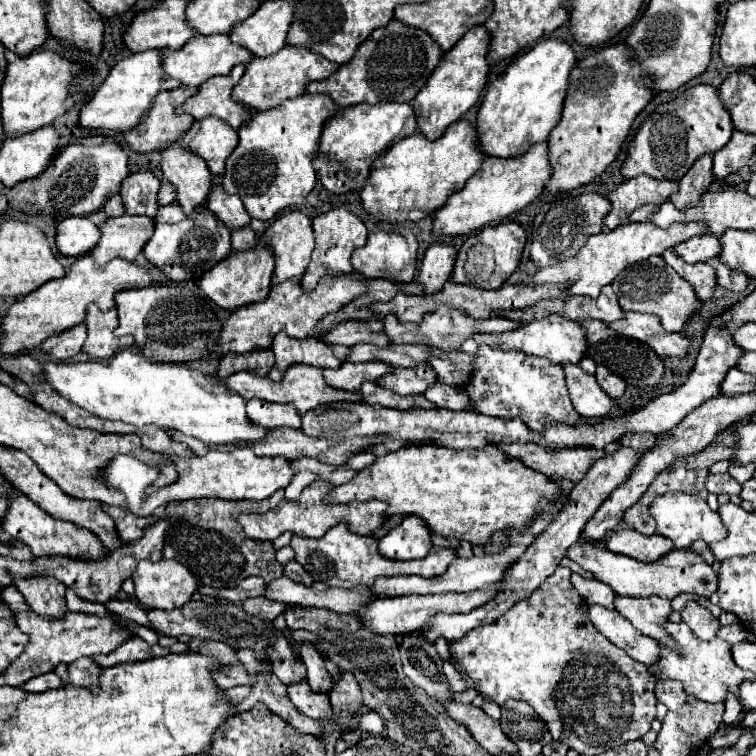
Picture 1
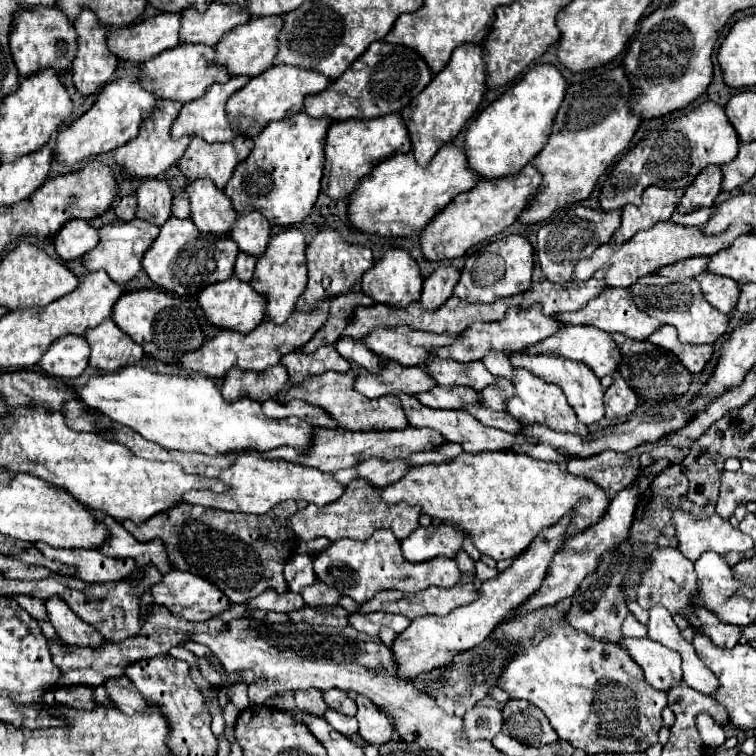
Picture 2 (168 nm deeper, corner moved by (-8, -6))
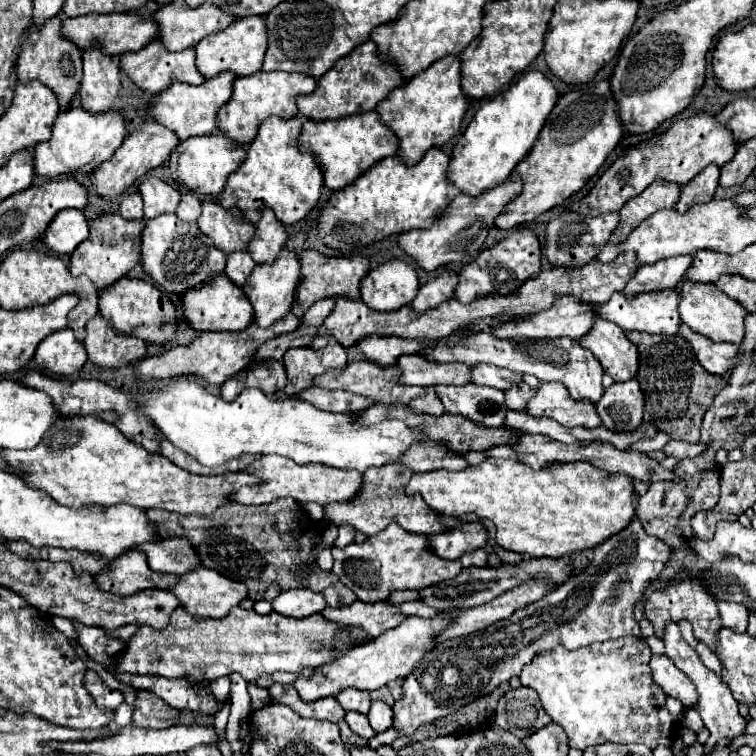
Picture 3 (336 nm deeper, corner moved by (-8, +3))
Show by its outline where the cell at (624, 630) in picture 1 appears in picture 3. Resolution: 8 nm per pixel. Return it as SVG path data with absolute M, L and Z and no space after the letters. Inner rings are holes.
M652 654L650 668L654 682L666 692L666 696L678 698L686 708L696 706L696 688L690 678L676 668L676 664L666 654Z

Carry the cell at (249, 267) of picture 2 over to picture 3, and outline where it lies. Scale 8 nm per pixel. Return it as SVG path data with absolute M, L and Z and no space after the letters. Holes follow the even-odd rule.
M232 252L232 254L228 254L228 264L226 264L224 272L232 282L242 286L254 266L256 266L256 262L250 258L248 252Z

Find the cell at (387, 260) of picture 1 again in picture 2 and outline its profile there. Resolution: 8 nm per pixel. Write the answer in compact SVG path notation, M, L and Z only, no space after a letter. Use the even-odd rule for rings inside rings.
M390 249L362 277L362 293L376 303L406 307L420 299L422 275L416 261L402 249Z

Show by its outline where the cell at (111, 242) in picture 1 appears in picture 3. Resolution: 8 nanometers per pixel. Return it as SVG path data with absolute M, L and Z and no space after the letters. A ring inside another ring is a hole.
M118 212L102 214L90 220L90 238L84 240L70 260L70 272L74 276L88 276L98 288L110 286L112 282L126 276L140 260L140 238L144 230L144 220L126 220Z

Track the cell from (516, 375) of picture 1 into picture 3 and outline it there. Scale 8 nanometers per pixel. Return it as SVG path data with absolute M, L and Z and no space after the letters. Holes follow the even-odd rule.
M540 382L534 398L530 398L526 412L530 416L546 416L562 426L600 426L600 416L592 402L576 402L560 382Z

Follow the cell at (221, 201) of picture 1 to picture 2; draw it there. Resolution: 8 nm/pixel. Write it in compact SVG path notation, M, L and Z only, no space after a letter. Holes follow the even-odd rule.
M252 211L252 213L238 217L230 237L238 243L240 251L244 251L246 255L256 255L258 259L260 255L264 255L268 247L270 229L272 225L268 223L268 219L264 219L260 211Z

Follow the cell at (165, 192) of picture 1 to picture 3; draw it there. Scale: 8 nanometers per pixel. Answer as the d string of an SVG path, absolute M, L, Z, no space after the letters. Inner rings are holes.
M186 192L182 194L182 200L176 208L176 214L180 220L184 222L196 222L196 218L200 216L200 200L194 192Z

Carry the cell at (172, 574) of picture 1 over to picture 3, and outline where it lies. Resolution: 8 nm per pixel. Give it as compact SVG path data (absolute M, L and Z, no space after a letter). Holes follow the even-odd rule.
M204 566L184 572L178 578L178 582L170 588L170 592L180 600L180 606L196 618L224 618L224 614L228 614L230 608L238 606L238 602L246 598L246 590L244 586L240 586L240 582L224 578L216 570L210 570Z

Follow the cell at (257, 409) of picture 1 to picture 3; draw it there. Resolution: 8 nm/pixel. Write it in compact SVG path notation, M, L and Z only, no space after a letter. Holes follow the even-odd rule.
M314 386L308 390L302 390L300 394L296 394L296 398L306 400L312 406L326 410L326 412L358 412L358 410L372 406L372 402L368 402L368 398L360 398L360 396L348 394L344 390L322 390L322 388L314 388Z

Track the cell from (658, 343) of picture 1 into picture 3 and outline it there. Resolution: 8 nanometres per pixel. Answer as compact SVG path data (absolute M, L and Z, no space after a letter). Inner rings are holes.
M684 324L678 328L678 336L682 336L692 346L696 360L710 374L724 374L726 370L730 370L734 366L734 356L738 352L736 344L712 342L710 338L704 338L704 336L688 330L688 326L684 326Z

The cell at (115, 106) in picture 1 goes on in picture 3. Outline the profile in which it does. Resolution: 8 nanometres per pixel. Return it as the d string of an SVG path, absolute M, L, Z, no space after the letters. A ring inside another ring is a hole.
M68 108L58 114L52 126L52 138L48 140L48 148L44 142L34 146L34 170L38 176L58 178L62 174L84 174L92 172L98 164L106 162L116 148L122 144L126 136L126 112L124 110L108 110L108 112L88 112L84 108Z

